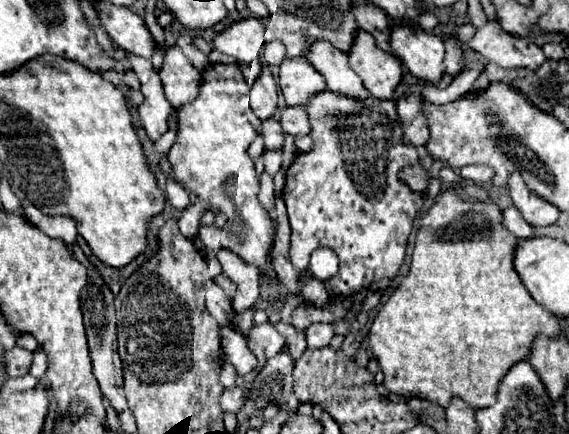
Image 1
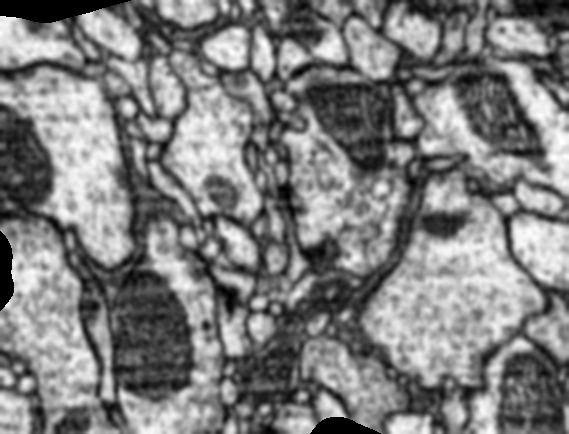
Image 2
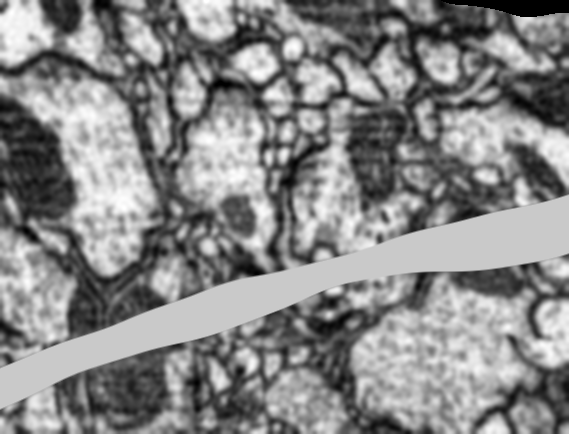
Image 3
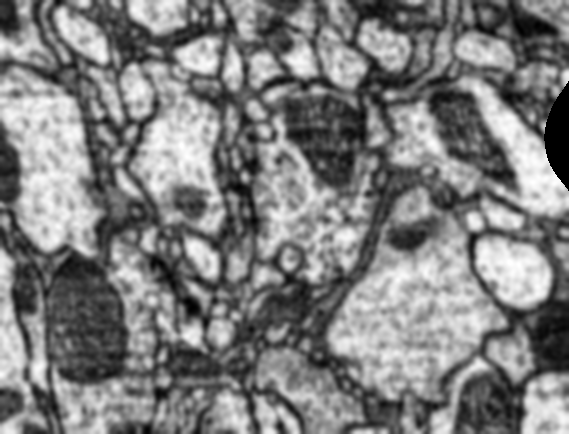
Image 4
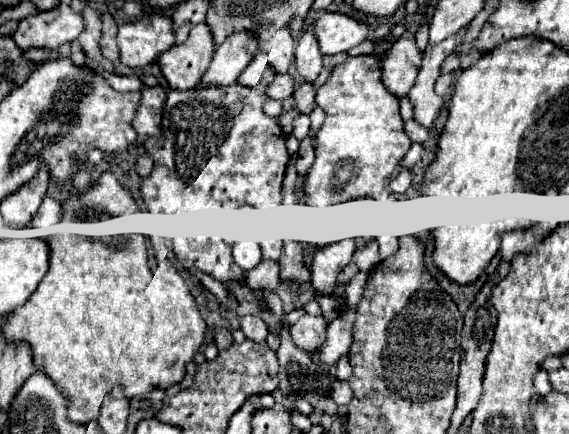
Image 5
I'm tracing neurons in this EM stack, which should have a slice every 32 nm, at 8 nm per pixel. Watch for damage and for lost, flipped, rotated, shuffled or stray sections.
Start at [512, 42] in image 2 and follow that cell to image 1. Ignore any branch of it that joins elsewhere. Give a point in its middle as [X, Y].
[509, 52]

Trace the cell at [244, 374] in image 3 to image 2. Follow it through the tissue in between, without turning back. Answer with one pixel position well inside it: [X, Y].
[261, 327]

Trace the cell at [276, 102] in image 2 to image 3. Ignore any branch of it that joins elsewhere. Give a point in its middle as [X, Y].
[310, 121]

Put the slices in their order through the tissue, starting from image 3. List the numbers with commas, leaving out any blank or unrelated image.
3, 1, 5, 4, 2

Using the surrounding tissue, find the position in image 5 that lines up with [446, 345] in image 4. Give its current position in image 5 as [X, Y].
[74, 356]

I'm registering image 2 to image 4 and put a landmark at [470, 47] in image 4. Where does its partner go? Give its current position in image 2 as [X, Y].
[501, 32]

